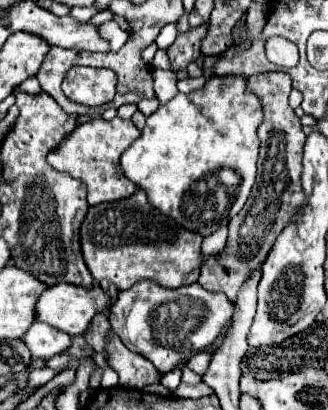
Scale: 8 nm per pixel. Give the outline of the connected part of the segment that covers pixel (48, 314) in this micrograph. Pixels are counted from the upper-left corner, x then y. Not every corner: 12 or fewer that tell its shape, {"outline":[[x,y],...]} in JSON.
{"outline":[[98,285],[48,287],[36,319],[84,335],[94,315],[110,311]]}

